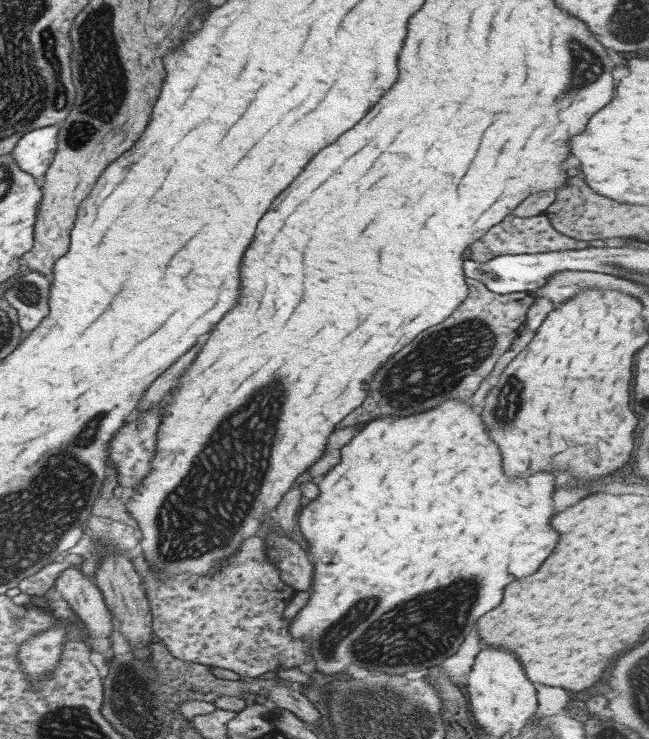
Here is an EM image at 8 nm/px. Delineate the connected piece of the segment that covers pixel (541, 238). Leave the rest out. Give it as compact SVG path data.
M543 213L526 218L509 214L495 226L488 228L481 238L470 244L469 254L471 255L471 261L485 263L487 260L494 258L494 256L506 255L507 253L518 255L519 253L579 250L588 247L588 241L579 241L559 234L550 223L550 220Z

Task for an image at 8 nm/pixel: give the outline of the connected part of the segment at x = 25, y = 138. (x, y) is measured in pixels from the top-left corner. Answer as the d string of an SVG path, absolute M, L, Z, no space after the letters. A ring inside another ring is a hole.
M57 124L26 132L10 152L15 164L40 181L53 160L59 128Z

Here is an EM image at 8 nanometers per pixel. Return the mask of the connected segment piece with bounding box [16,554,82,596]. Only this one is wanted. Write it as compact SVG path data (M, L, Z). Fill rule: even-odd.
M70 554L66 555L62 562L50 562L41 567L35 574L23 578L16 585L20 592L29 596L42 596L42 594L54 584L54 580L60 572L70 566L79 565L82 561L81 556Z

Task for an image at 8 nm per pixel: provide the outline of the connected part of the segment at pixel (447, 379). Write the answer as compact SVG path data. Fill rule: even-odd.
M465 277L464 281L468 291L463 302L443 322L422 330L377 369L365 400L334 426L335 431L385 416L411 416L451 398L465 400L477 390L481 380L491 372L491 362L519 334L525 312L535 296L526 292L498 295L477 279Z

